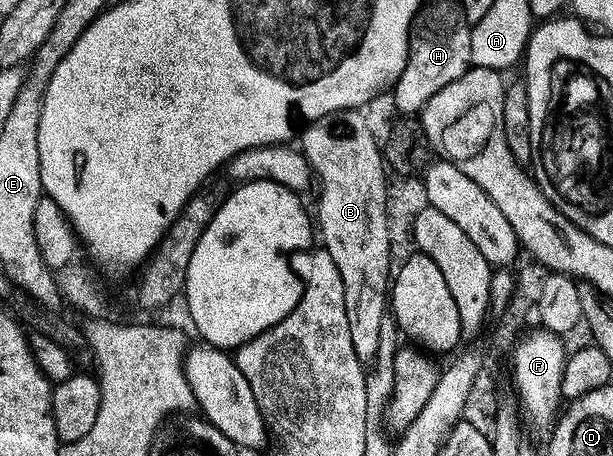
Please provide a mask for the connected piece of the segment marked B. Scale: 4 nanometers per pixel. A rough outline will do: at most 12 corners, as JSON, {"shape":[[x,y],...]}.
{"shape":[[360,110],[301,131],[350,342],[380,354],[390,183]]}

